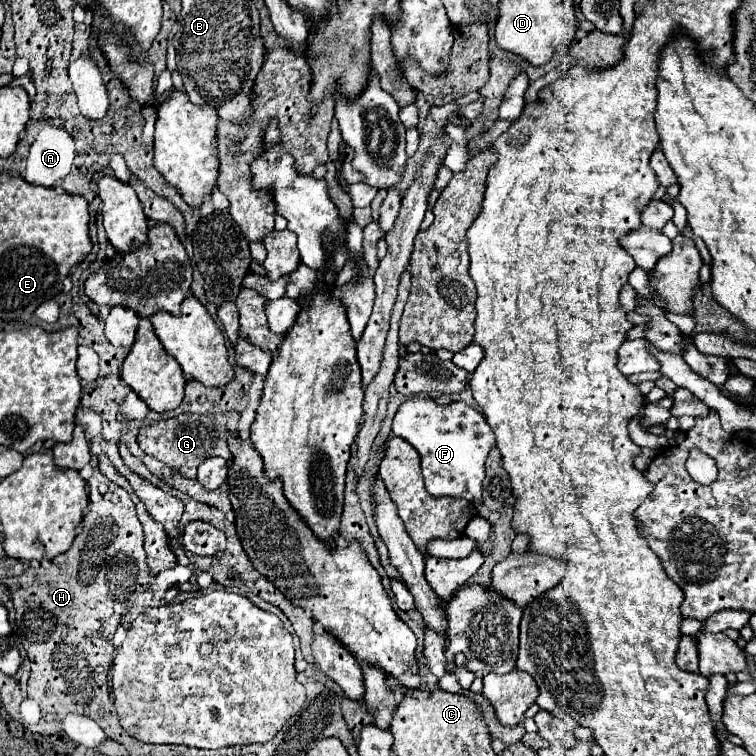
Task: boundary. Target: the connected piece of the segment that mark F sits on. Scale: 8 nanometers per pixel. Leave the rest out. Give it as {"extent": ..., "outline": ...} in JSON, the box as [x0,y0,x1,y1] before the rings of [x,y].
{"extent":[393,398,495,504],"outline":[[[411,398],[397,410],[393,434],[407,440],[419,452],[425,488],[431,496],[465,498],[473,504],[483,502],[485,460],[495,446],[495,434],[481,412],[463,402],[439,406],[431,398]]]}

